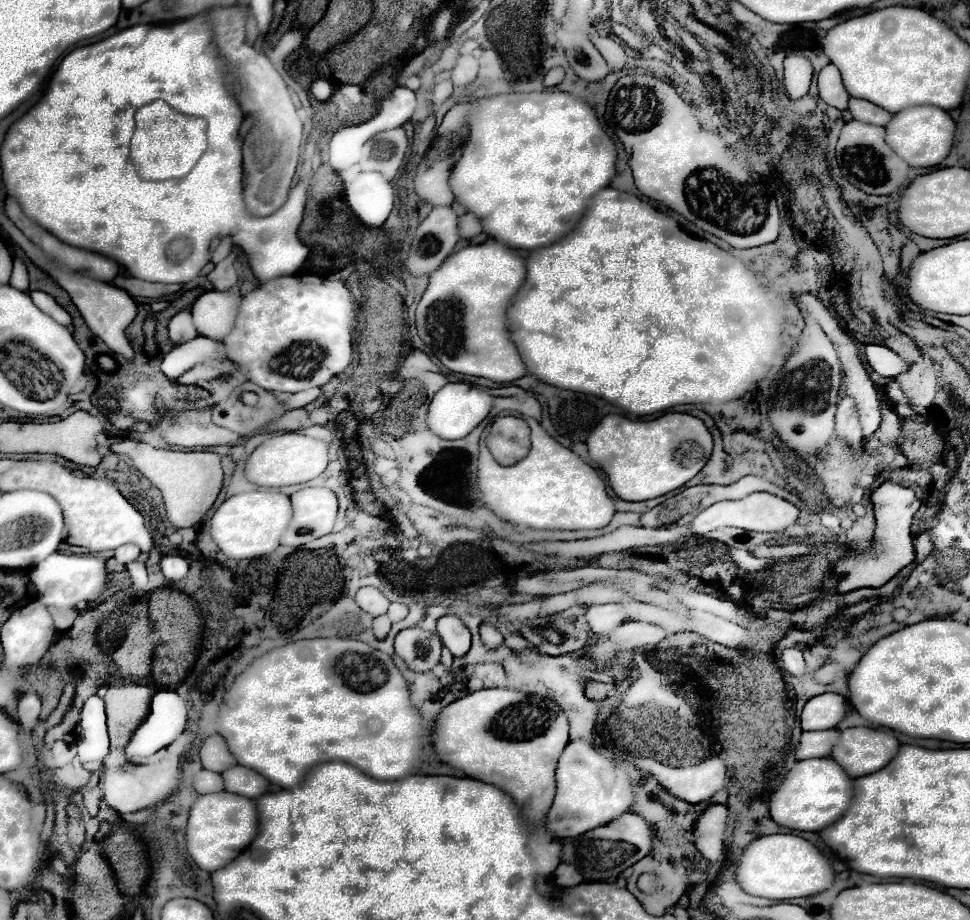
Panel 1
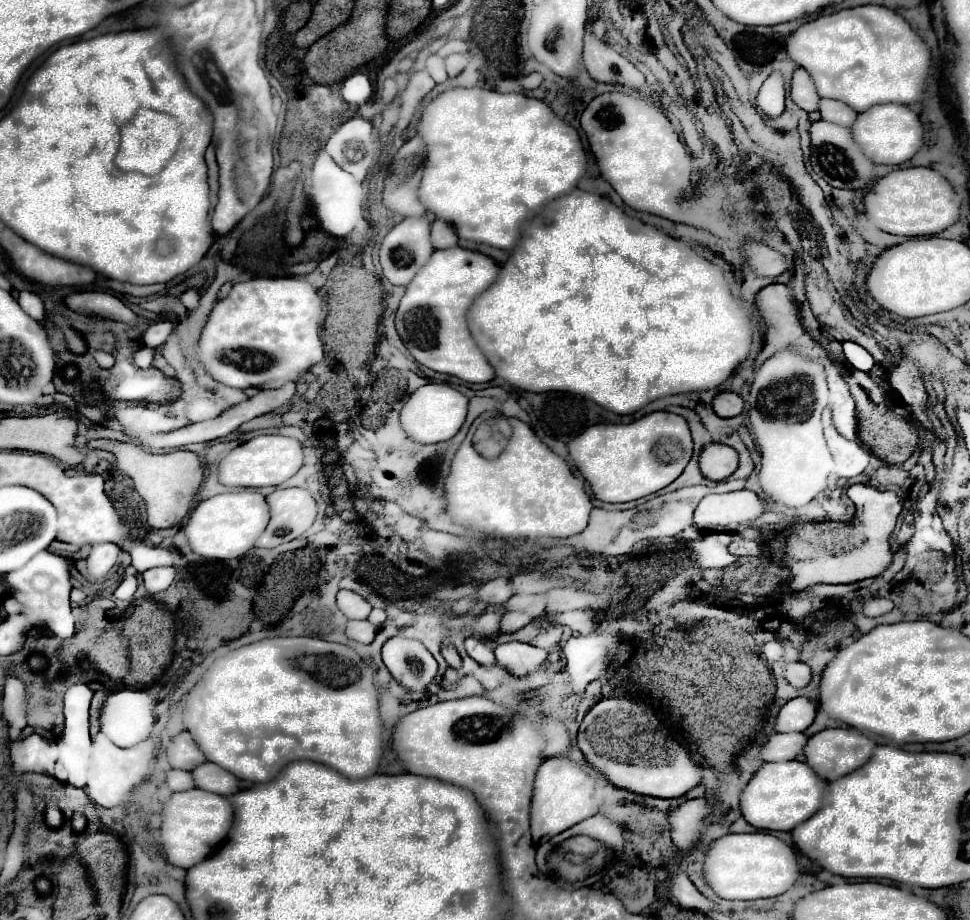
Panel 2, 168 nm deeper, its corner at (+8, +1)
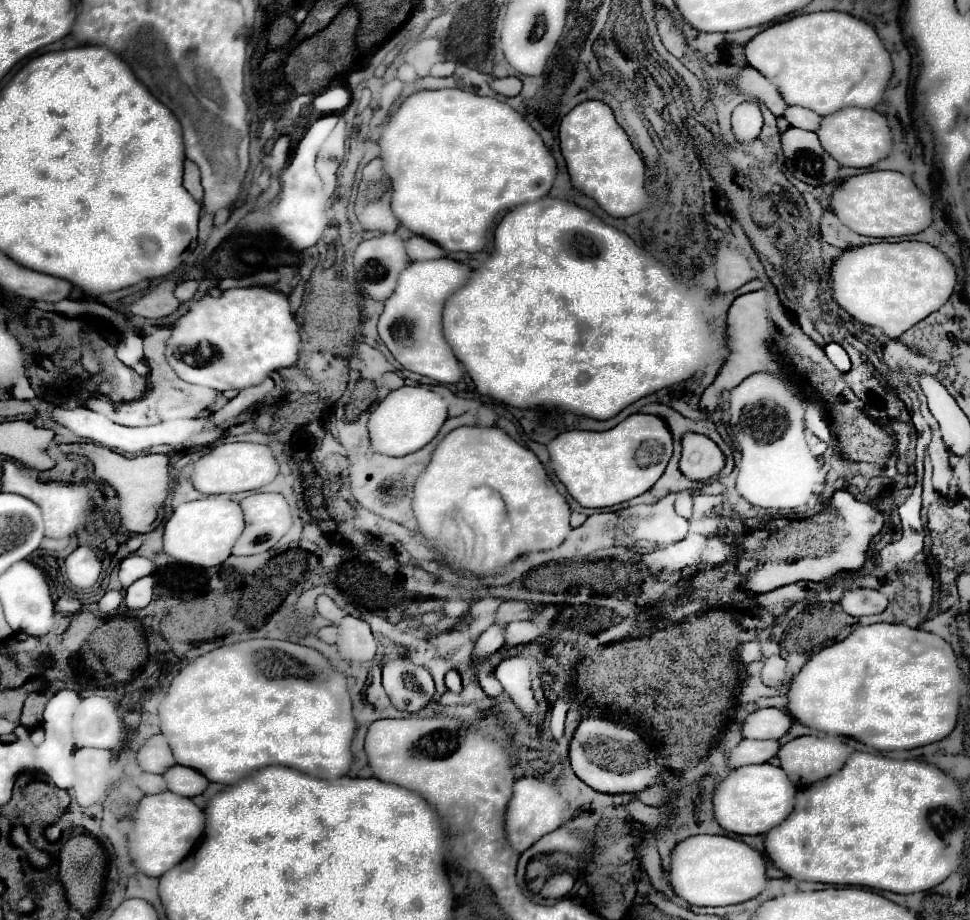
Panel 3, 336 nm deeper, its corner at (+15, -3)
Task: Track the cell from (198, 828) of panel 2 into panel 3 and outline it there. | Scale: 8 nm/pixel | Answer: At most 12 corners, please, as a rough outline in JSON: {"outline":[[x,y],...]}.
{"outline":[[173,792],[145,796],[133,864],[163,876],[199,842],[205,814]]}

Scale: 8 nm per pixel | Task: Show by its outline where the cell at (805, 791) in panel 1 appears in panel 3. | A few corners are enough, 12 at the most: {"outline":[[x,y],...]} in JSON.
{"outline":[[773,764],[741,766],[715,790],[715,818],[765,834],[797,788]]}

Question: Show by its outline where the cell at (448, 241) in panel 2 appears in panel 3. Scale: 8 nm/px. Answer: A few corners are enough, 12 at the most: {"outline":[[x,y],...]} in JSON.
{"outline":[[421,236],[405,246],[411,260],[447,256],[441,246]]}

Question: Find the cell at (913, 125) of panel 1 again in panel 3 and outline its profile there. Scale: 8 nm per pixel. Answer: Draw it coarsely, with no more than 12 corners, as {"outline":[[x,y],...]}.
{"outline":[[845,108],[817,136],[843,166],[869,168],[893,150],[887,118]]}

